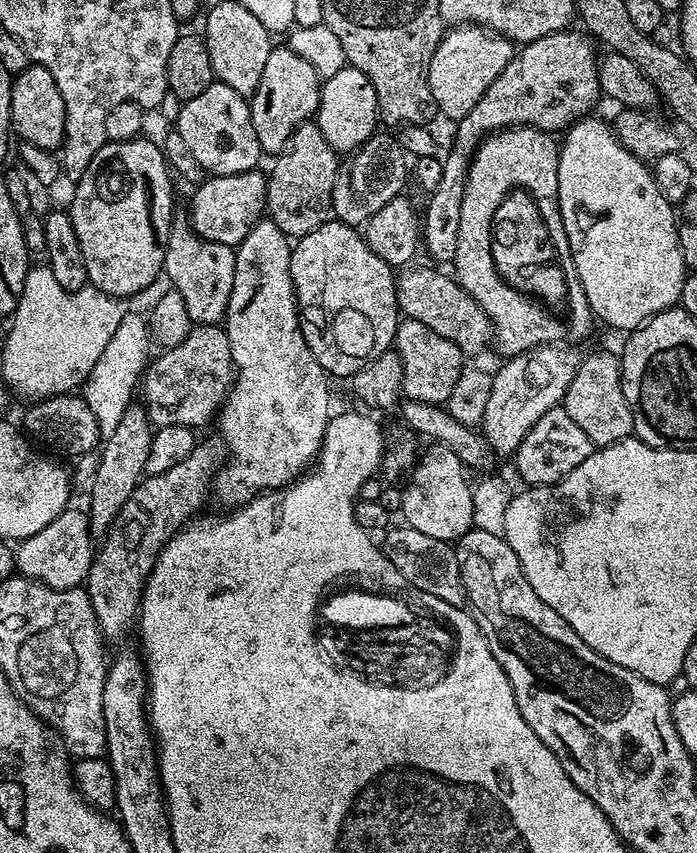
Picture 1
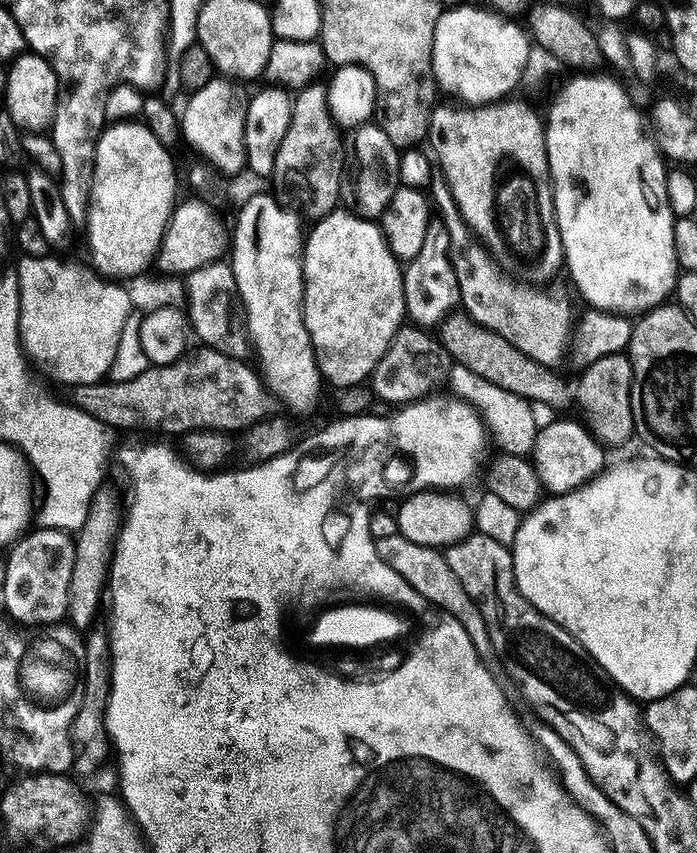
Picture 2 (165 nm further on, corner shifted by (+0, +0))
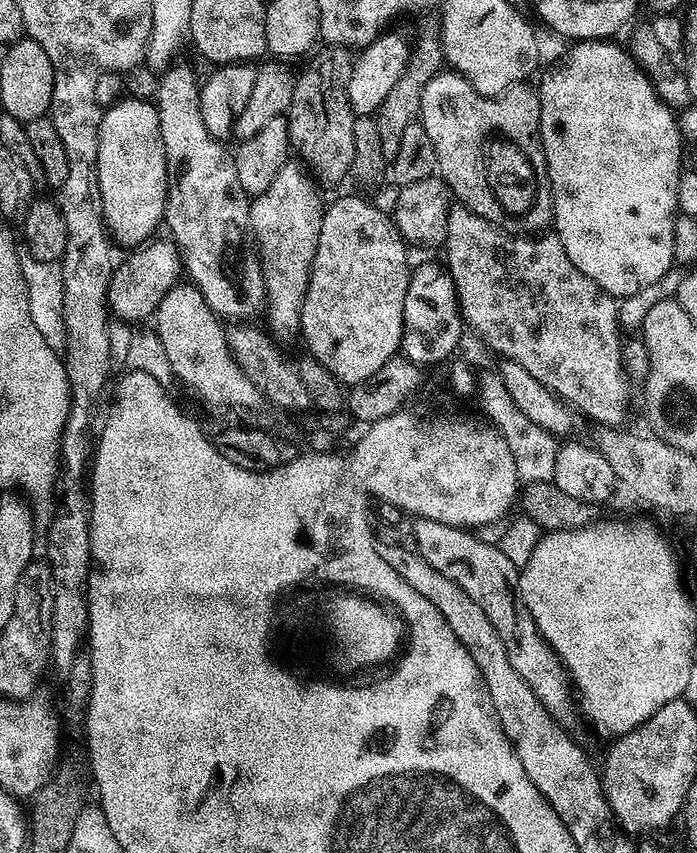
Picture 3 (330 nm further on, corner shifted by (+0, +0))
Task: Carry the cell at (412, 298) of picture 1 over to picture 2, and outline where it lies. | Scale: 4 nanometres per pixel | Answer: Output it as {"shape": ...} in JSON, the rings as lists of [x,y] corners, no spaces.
{"shape":[[[465,312],[446,316],[439,327],[438,338],[455,363],[466,366],[487,381],[531,403],[549,404],[552,408],[564,408],[571,403],[570,386],[554,373],[556,371],[523,354],[516,346],[511,346],[506,338],[478,324]]]}

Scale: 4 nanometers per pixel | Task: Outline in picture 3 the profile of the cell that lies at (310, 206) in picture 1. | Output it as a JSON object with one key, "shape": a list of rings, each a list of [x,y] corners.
{"shape":[[[344,46],[322,48],[311,57],[313,60],[308,69],[300,78],[295,79],[286,119],[289,141],[293,145],[300,144],[299,155],[303,163],[321,181],[324,179],[328,184],[336,184],[344,175],[352,172],[354,162],[354,122],[357,115],[353,112],[348,97],[354,56]]]}

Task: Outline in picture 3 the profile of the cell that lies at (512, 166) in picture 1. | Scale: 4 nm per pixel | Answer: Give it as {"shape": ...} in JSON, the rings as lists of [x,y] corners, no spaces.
{"shape":[[[441,70],[437,72],[434,78],[430,78],[430,82],[426,82],[426,86],[420,95],[420,115],[418,117],[422,126],[426,126],[426,134],[430,138],[431,144],[434,146],[434,154],[436,155],[436,166],[438,175],[444,184],[448,187],[448,191],[463,207],[470,209],[474,214],[478,214],[482,218],[486,218],[497,226],[507,225],[510,220],[509,213],[505,212],[502,205],[498,202],[498,198],[494,198],[494,194],[488,185],[488,174],[484,170],[484,149],[488,132],[501,132],[504,136],[509,136],[511,143],[522,150],[522,154],[526,154],[526,158],[532,164],[532,169],[536,175],[536,203],[535,207],[539,210],[533,210],[527,213],[526,220],[532,230],[540,230],[544,223],[553,219],[552,215],[552,183],[550,182],[550,174],[548,173],[548,163],[546,162],[546,154],[544,153],[544,143],[540,140],[540,93],[535,87],[531,88],[531,83],[521,82],[507,88],[505,92],[501,92],[499,96],[484,96],[479,92],[473,84],[460,75],[455,70]]]}

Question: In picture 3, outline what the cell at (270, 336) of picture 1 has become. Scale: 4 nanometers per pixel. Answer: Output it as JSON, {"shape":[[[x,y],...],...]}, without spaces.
{"shape":[[[292,158],[278,170],[278,178],[270,182],[270,190],[255,197],[250,204],[251,235],[260,243],[258,256],[264,269],[266,316],[276,324],[296,326],[300,323],[300,307],[304,305],[326,207],[316,193],[315,183],[309,169],[299,159]]]}

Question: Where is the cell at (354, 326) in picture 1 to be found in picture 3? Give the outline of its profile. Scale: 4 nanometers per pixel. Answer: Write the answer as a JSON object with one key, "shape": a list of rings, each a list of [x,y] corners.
{"shape":[[[340,196],[333,204],[329,203],[324,210],[322,218],[322,230],[318,234],[318,250],[312,259],[312,273],[308,279],[308,289],[304,295],[304,305],[300,307],[299,331],[304,331],[304,340],[308,343],[307,351],[340,379],[340,383],[345,386],[361,384],[370,374],[382,370],[390,357],[400,352],[400,339],[404,333],[404,307],[406,306],[406,290],[410,279],[410,267],[408,268],[409,245],[406,243],[400,231],[396,228],[395,219],[388,216],[380,208],[375,208],[368,200],[363,200],[360,196]]]}

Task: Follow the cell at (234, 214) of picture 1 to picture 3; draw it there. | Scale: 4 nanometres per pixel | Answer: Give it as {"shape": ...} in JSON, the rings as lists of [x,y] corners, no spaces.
{"shape":[[[168,238],[155,240],[137,247],[124,268],[117,267],[112,273],[112,280],[108,283],[108,306],[111,315],[121,321],[140,319],[144,322],[155,317],[156,309],[168,291],[181,279],[182,261],[175,243]]]}

